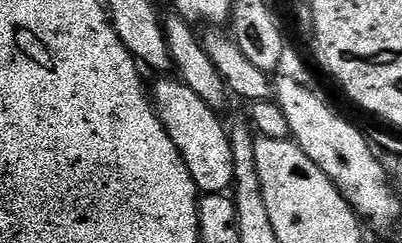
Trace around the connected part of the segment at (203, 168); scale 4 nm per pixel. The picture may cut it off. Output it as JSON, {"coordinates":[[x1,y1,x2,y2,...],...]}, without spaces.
{"coordinates":[[158,78,154,88,152,84,152,103,158,113,164,130,168,130,168,138,180,150,184,162,188,166,188,174,196,182,199,193,222,194,234,183,234,163,232,162,232,146,227,125,218,121,219,113,199,98,196,93,177,78]]}

